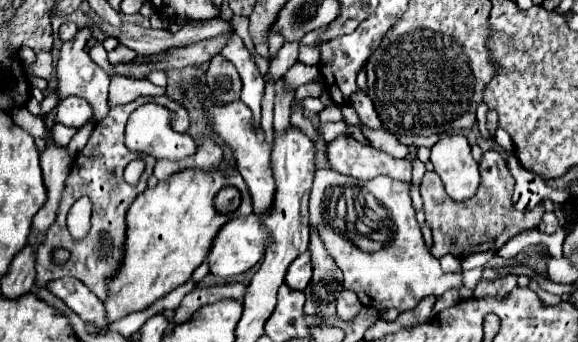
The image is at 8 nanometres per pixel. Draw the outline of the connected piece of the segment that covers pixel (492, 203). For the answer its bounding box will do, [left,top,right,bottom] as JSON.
[420,151,544,259]

